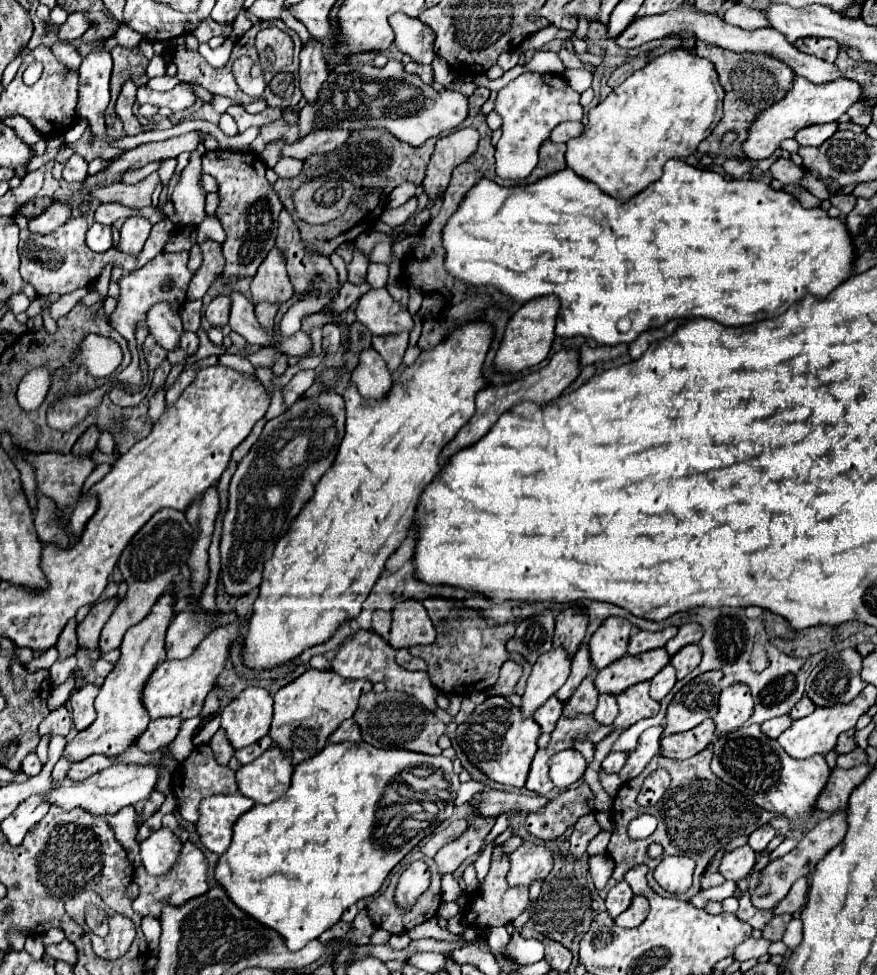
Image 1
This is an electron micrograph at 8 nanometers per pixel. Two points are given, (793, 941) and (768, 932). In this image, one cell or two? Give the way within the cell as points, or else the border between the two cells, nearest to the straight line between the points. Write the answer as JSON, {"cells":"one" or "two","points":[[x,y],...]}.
{"cells":"two","points":[[782,941],[787,925],[790,923],[790,920],[792,920],[793,915]]}

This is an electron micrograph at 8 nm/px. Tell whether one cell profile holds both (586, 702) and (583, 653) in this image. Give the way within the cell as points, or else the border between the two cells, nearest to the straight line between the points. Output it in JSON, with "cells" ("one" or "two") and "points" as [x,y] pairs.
{"cells":"two","points":[[563,703],[574,695],[582,680],[586,678],[593,667]]}

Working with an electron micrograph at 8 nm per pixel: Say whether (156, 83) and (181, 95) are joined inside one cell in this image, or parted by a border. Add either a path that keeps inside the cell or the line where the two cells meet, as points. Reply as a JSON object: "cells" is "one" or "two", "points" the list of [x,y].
{"cells":"two","points":[[146,85],[149,88],[151,88],[151,90],[156,90],[157,92],[168,92],[168,90],[172,90],[172,88],[175,88],[180,83]]}

